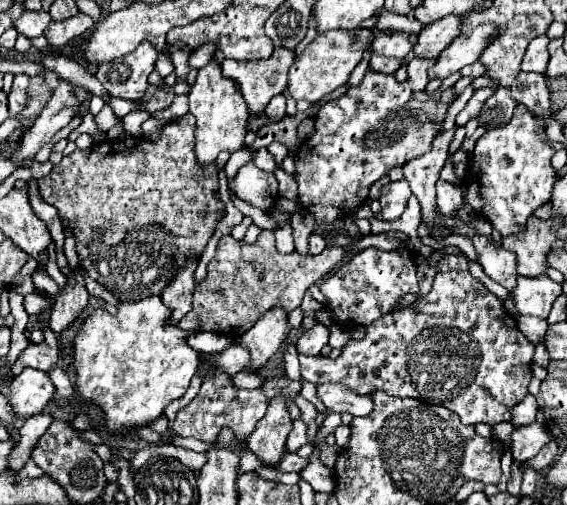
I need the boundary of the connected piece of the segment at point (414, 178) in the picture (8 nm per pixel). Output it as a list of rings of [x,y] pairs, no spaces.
[[[449,129],[447,133],[439,133],[437,139],[433,139],[431,149],[409,161],[403,171],[405,171],[405,179],[411,185],[411,191],[417,195],[419,203],[421,203],[421,219],[425,223],[431,225],[431,235],[433,237],[447,237],[453,235],[453,231],[449,227],[439,225],[439,209],[437,209],[437,201],[435,201],[435,181],[439,179],[441,167],[449,155],[449,143],[455,135],[455,129]]]

